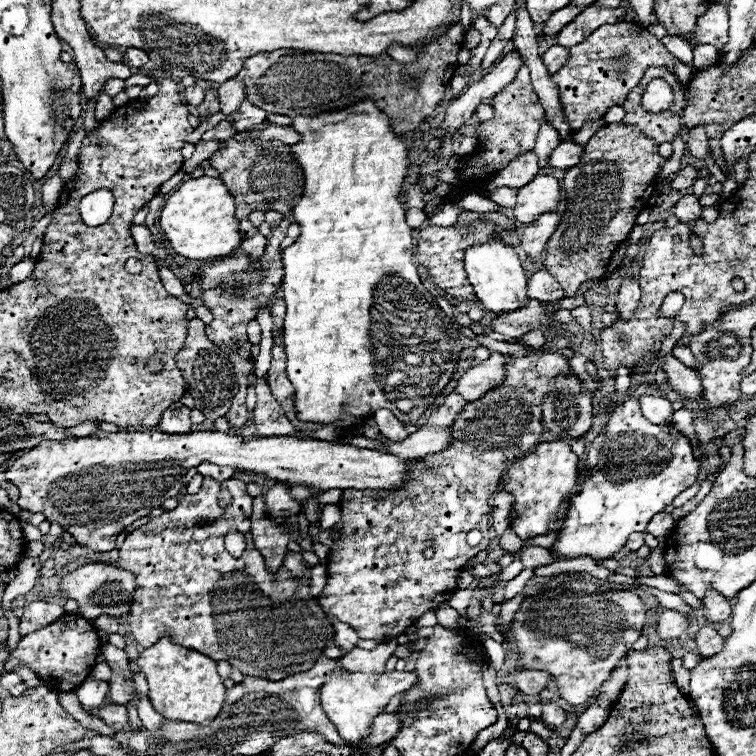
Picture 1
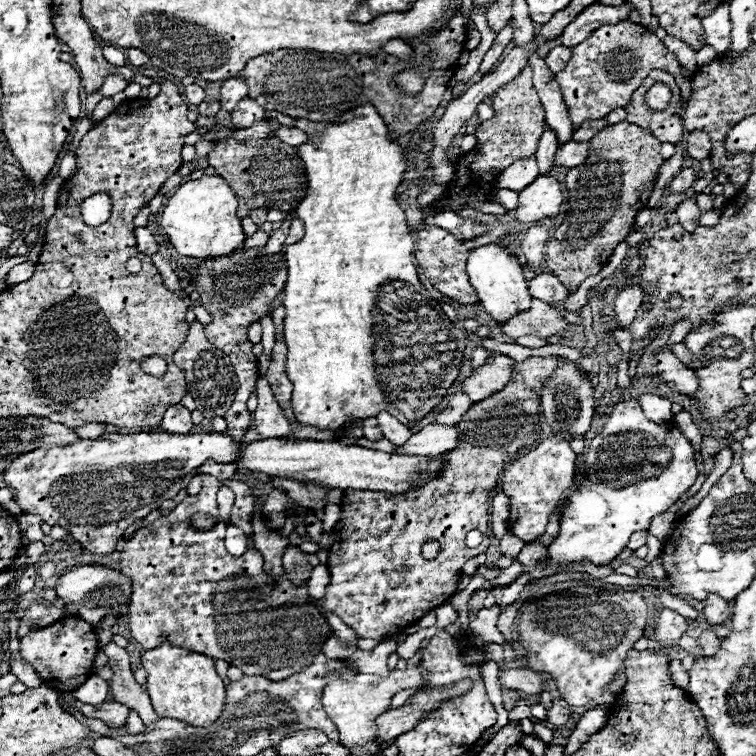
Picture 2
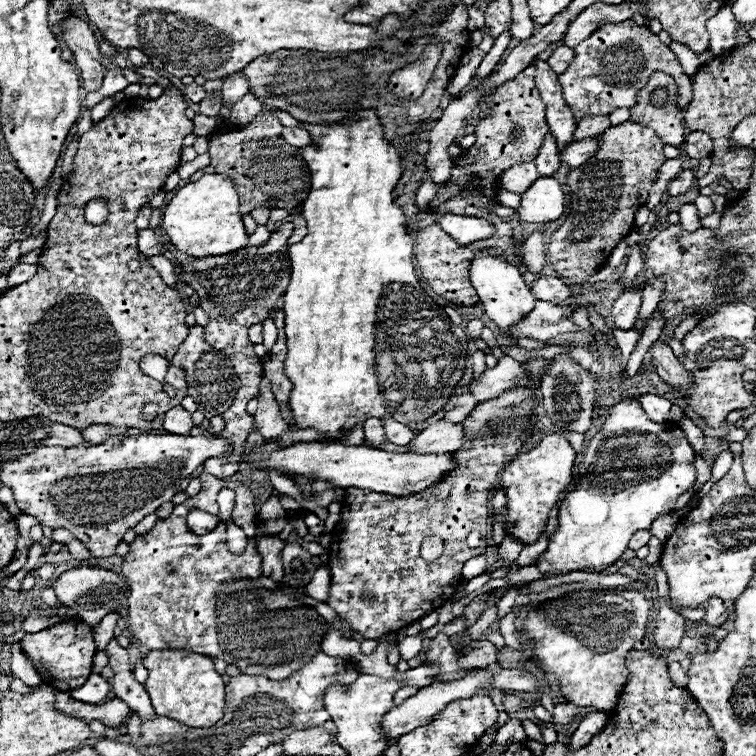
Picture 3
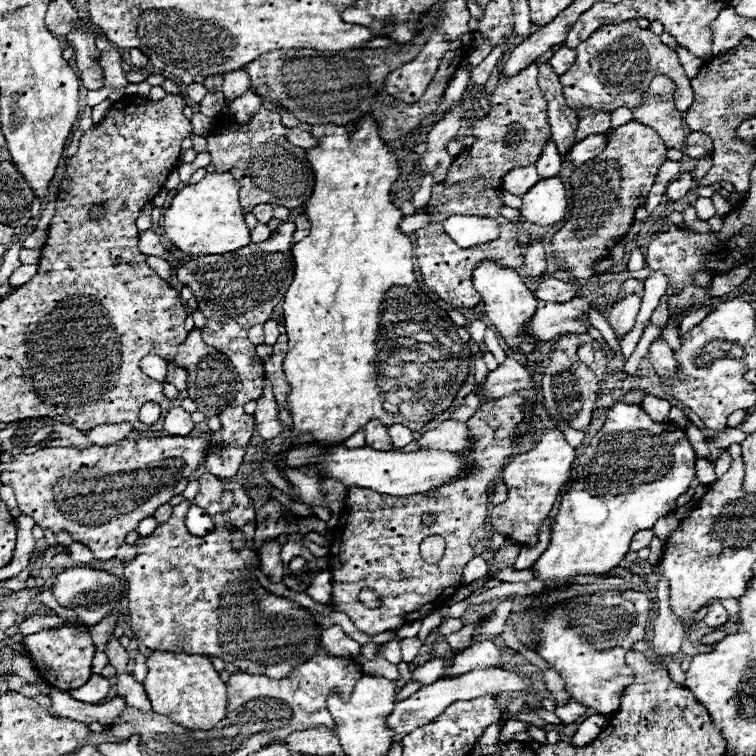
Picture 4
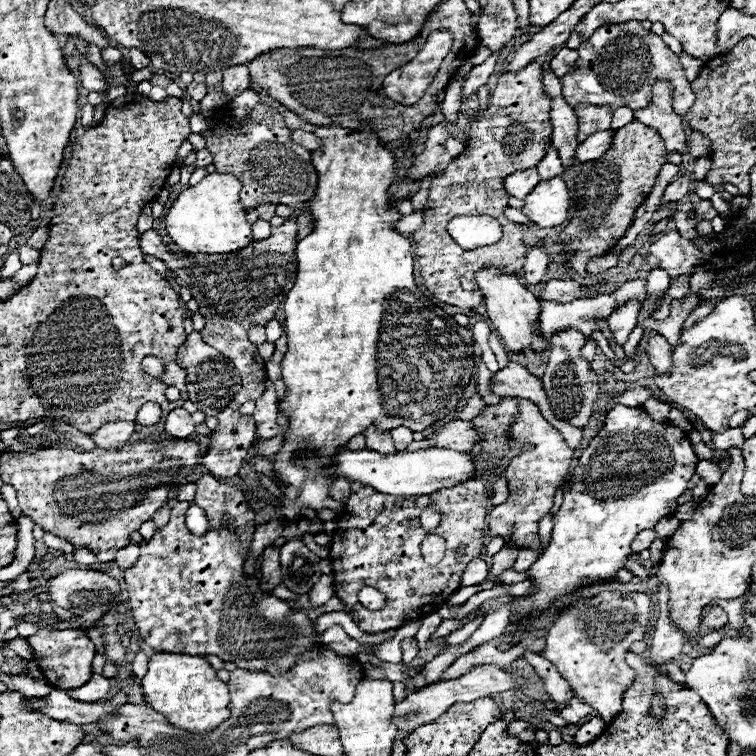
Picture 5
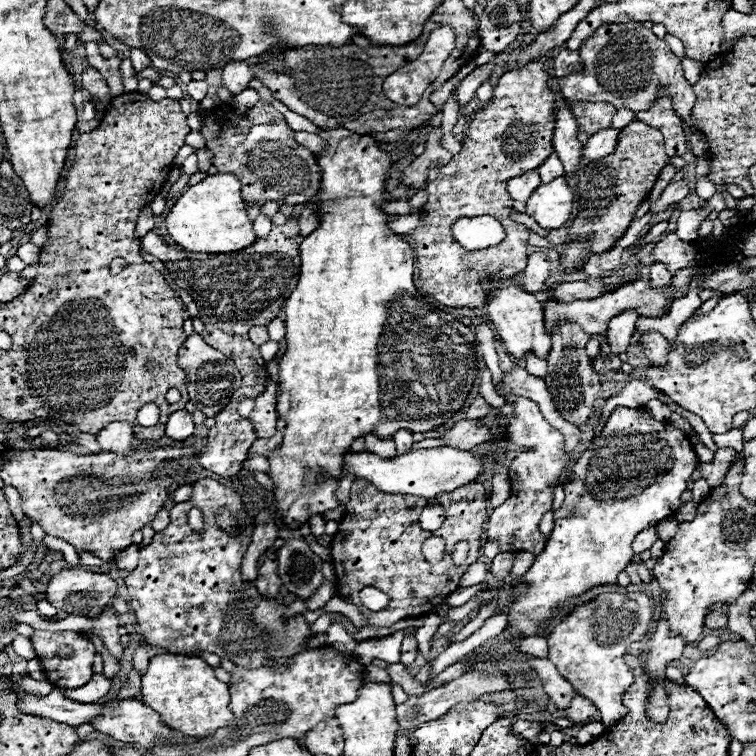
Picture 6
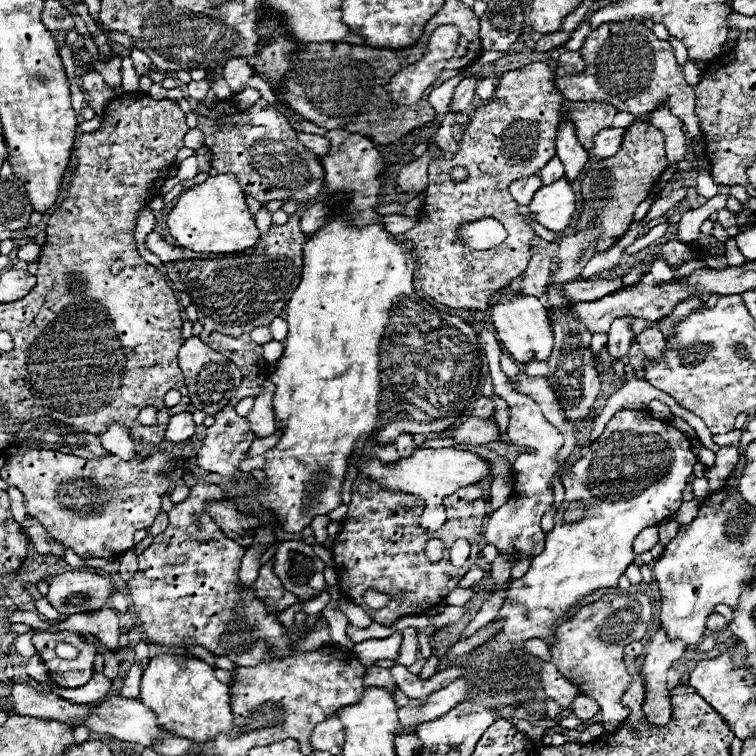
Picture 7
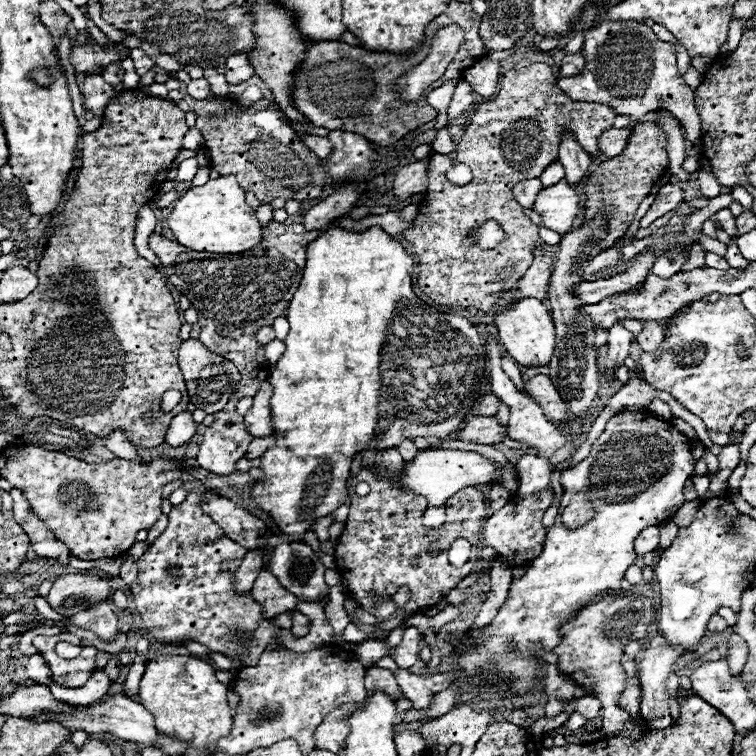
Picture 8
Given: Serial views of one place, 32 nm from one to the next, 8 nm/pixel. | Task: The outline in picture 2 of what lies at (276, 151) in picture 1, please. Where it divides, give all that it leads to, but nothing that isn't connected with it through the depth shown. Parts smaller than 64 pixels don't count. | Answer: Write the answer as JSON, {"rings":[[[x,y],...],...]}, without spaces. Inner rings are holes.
{"rings":[[[266,116],[258,122],[254,122],[250,128],[240,128],[240,130],[236,128],[230,136],[214,140],[214,148],[210,152],[210,166],[214,166],[216,172],[220,176],[224,176],[230,182],[230,186],[234,188],[234,192],[238,196],[238,216],[240,218],[248,216],[254,208],[280,208],[280,210],[290,212],[306,196],[308,178],[306,178],[304,162],[296,154],[296,148],[292,148],[288,144],[280,144],[280,140],[276,136],[272,136],[272,132],[278,128],[280,128],[280,124],[274,118]]]}

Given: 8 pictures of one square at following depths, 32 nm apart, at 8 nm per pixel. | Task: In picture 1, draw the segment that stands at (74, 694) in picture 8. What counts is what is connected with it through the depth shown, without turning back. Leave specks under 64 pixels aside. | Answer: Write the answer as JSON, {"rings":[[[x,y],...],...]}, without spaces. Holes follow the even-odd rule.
{"rings":[[[86,680],[80,688],[76,688],[76,696],[80,704],[90,708],[100,708],[108,696],[108,682],[106,680]]]}

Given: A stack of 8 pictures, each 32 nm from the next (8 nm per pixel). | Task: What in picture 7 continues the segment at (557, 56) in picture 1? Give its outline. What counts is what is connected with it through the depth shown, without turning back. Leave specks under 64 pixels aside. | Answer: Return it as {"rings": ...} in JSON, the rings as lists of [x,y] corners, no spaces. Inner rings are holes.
{"rings":[[[564,52],[558,60],[558,76],[570,76],[584,70],[584,60],[580,52]]]}

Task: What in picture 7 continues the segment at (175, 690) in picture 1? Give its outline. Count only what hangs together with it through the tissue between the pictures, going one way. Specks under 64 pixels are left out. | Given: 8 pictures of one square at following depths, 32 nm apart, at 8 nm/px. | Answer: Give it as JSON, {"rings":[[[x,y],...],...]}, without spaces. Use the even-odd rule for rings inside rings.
{"rings":[[[160,654],[150,660],[140,682],[140,702],[148,706],[156,718],[158,726],[166,732],[174,732],[180,738],[190,738],[196,744],[214,740],[218,734],[228,734],[232,728],[230,696],[228,686],[218,682],[214,668],[198,658]]]}

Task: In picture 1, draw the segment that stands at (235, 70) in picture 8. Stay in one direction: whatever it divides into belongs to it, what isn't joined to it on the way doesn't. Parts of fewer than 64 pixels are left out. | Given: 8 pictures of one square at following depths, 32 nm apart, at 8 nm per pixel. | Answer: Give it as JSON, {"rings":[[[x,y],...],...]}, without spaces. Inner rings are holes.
{"rings":[[[226,80],[220,88],[220,110],[226,114],[226,116],[232,116],[240,102],[246,98],[246,90],[244,90],[244,84],[242,82],[236,82],[236,80]]]}

